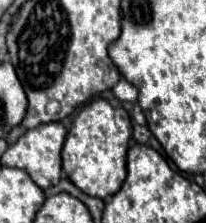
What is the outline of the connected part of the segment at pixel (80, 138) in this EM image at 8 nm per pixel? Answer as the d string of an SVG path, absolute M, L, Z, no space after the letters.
M106 99L90 101L74 117L74 123L72 123L72 127L66 135L66 141L64 141L64 147L62 147L62 169L64 169L64 173L80 191L84 191L90 197L104 199L108 195L114 195L126 179L126 151L128 151L130 135L132 135L132 121L130 121L130 115L122 107L112 107Z

